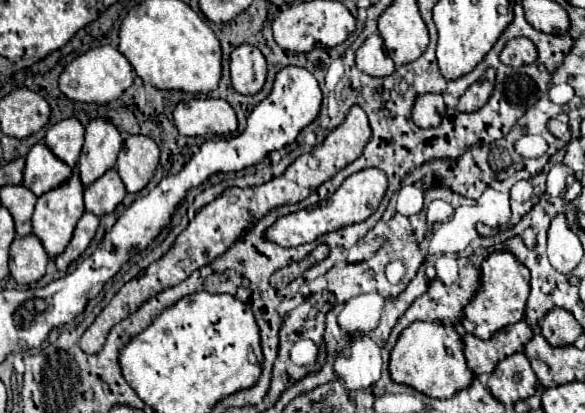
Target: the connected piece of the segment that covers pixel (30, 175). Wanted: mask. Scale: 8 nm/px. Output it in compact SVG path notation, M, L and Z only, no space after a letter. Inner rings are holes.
M39 143L27 155L23 187L31 189L35 197L41 197L43 193L69 181L71 175L73 169L67 163L59 161L45 145Z

